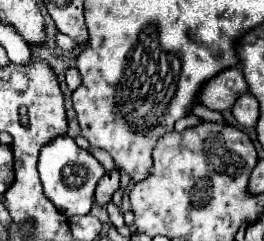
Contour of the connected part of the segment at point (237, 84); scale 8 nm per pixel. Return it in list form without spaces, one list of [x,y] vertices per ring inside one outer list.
[[[230,68],[204,84],[198,102],[210,110],[228,110],[244,92],[248,92],[244,74],[238,68]]]

